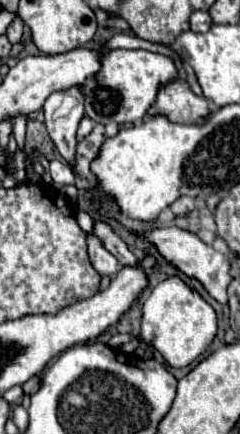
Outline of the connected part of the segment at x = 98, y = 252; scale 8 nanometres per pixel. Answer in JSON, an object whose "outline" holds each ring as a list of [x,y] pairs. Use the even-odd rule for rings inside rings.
{"outline":[[[87,233],[87,245],[89,245],[89,259],[93,263],[93,267],[101,273],[101,275],[115,275],[119,271],[119,261],[103,247],[103,243],[99,243],[99,239],[95,239],[95,233]]]}

